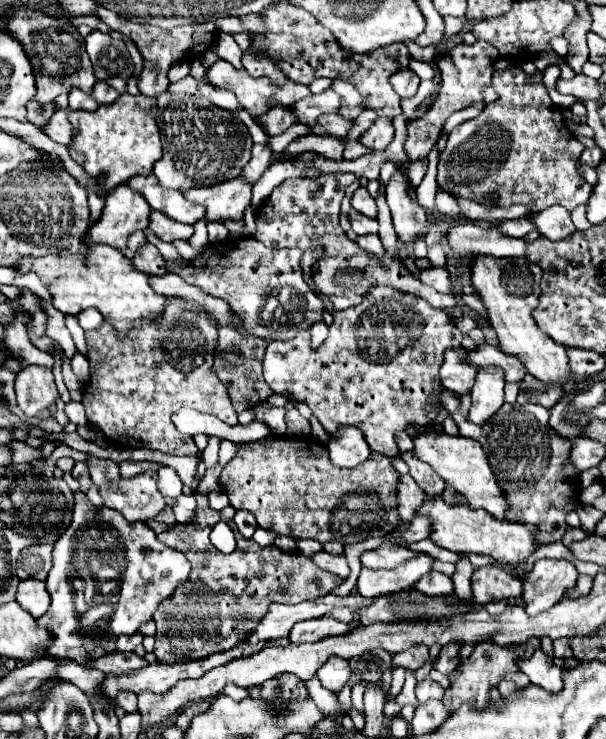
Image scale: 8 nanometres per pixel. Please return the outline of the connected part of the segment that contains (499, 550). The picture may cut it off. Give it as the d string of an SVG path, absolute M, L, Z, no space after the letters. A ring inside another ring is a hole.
M440 496L426 500L418 512L424 512L432 518L432 540L440 548L452 550L452 552L472 552L482 556L492 556L494 560L508 564L516 568L520 562L524 562L536 548L538 548L538 528L522 522L508 522L508 520L496 520L484 510L470 508L468 504L462 506L450 506Z

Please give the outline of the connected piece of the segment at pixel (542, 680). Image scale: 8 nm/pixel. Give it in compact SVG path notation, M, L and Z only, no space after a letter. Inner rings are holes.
M536 650L530 658L520 662L520 672L524 672L532 684L548 692L560 692L562 688L560 668L554 664L554 658L544 654L542 650Z

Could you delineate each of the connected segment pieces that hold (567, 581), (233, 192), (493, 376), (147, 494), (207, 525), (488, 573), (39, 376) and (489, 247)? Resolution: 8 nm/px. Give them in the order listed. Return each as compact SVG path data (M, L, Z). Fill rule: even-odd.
M538 560L530 574L524 578L524 604L526 614L536 616L562 600L568 588L576 586L578 572L566 560Z
M228 180L228 184L216 184L216 188L192 188L184 192L184 198L206 206L204 220L210 222L226 222L226 220L242 220L244 210L250 206L250 186L244 180Z
M492 368L478 372L470 396L472 406L468 412L468 420L480 426L488 422L504 404L504 378L500 376L500 372L492 372Z
M146 470L134 478L122 478L118 488L100 490L100 494L104 506L118 510L128 522L152 520L166 508L166 500L156 486L154 470Z
M194 494L198 500L198 508L196 508L196 516L192 522L188 524L176 524L176 528L172 528L170 532L160 534L158 538L162 542L166 542L172 548L178 548L182 552L186 550L194 550L194 552L210 552L212 544L210 544L210 530L216 526L220 514L216 510L210 510L208 500L204 494Z
M496 566L478 568L472 574L472 594L474 594L474 602L478 604L520 598L522 580L512 576L504 568L496 568Z
M24 366L24 372L16 376L16 400L18 408L28 416L36 418L40 410L50 410L58 400L52 370L42 366Z
M456 224L448 232L448 242L454 254L468 256L476 252L484 252L490 256L526 256L526 240L524 238L508 238L498 236L498 232L478 228L474 224Z

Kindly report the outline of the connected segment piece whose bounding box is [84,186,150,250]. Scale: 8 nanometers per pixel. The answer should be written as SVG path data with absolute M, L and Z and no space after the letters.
M116 186L106 196L102 216L90 226L84 244L108 244L116 250L124 250L128 248L128 236L148 226L148 216L150 208L138 192L132 192L124 186Z

